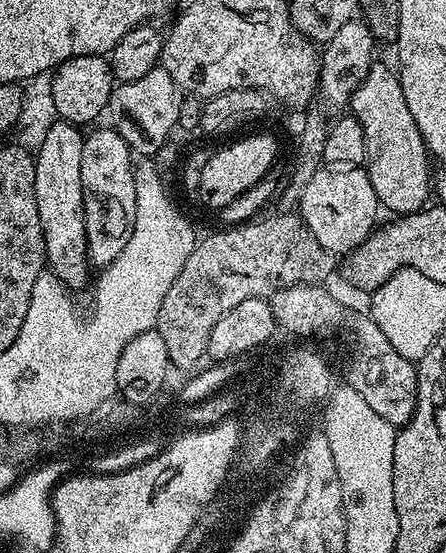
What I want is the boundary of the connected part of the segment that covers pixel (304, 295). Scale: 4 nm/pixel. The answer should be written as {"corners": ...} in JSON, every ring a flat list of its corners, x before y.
{"corners":[[302,283,296,287,280,287,278,291,270,296,271,312,276,324,287,331,292,331,295,335,316,335,319,339,340,339,343,347,347,350,347,379,346,386,357,389,361,397,365,397,365,405,377,413,377,417,385,417,385,421,392,423,396,429,405,426,415,411,415,394,419,384,419,372,416,364,410,359,401,357,393,345,389,345,389,337,381,333,381,329,371,320,370,314,358,315,355,311,350,311,339,299,334,299,327,292,328,288,314,283]]}

